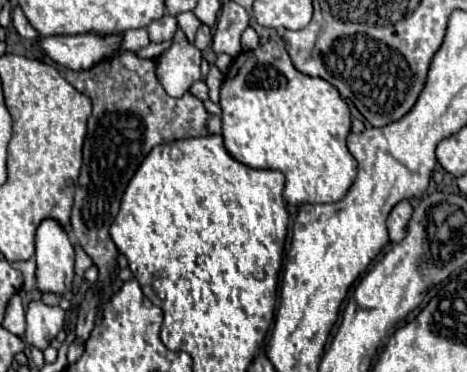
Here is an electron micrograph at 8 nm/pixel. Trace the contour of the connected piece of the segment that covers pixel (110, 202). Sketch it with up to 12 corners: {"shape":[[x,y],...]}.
{"shape":[[134,51],[66,71],[92,99],[70,225],[98,265],[84,345],[118,249],[110,225],[152,147],[206,135]]}

